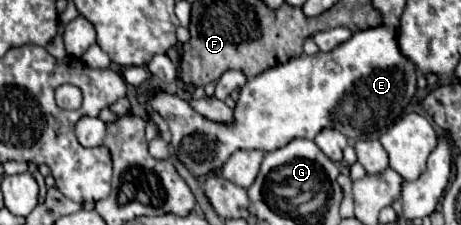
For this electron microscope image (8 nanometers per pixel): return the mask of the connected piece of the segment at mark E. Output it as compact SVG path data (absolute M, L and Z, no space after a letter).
M386 25L358 31L336 47L330 53L318 51L314 57L312 55L300 55L294 57L278 67L266 69L264 73L252 77L242 89L240 97L234 107L234 121L232 123L214 123L202 115L198 115L182 97L172 95L172 93L156 93L150 99L152 109L156 109L168 123L172 139L170 139L170 151L176 155L176 159L190 169L194 177L208 175L216 169L220 169L228 157L238 151L238 149L260 149L260 151L274 151L278 147L284 147L292 139L314 139L320 129L332 127L342 131L346 137L356 139L374 131L382 131L392 127L400 117L404 107L410 103L410 99L416 93L416 67L410 63L398 49L396 43L396 29L390 29Z

